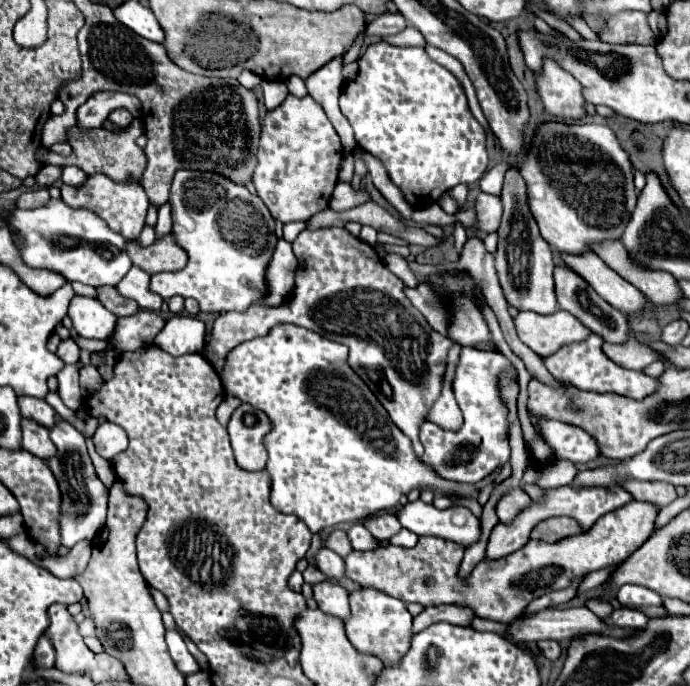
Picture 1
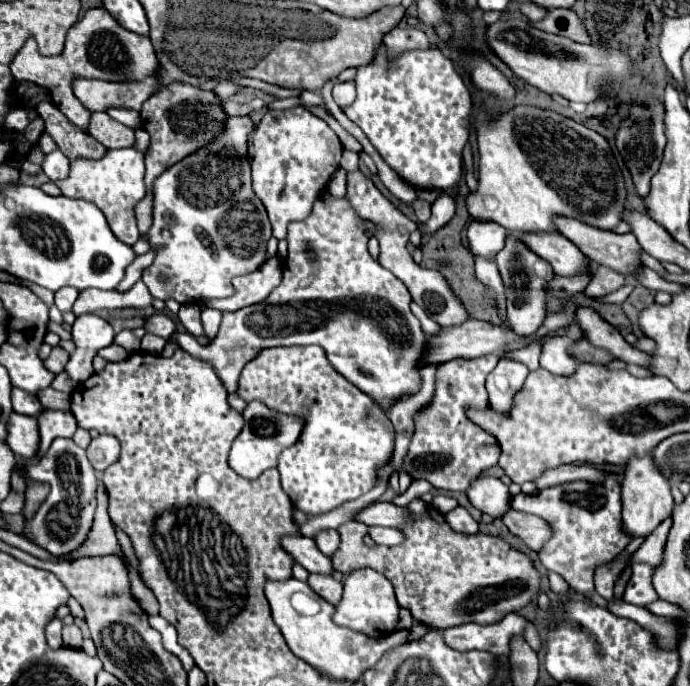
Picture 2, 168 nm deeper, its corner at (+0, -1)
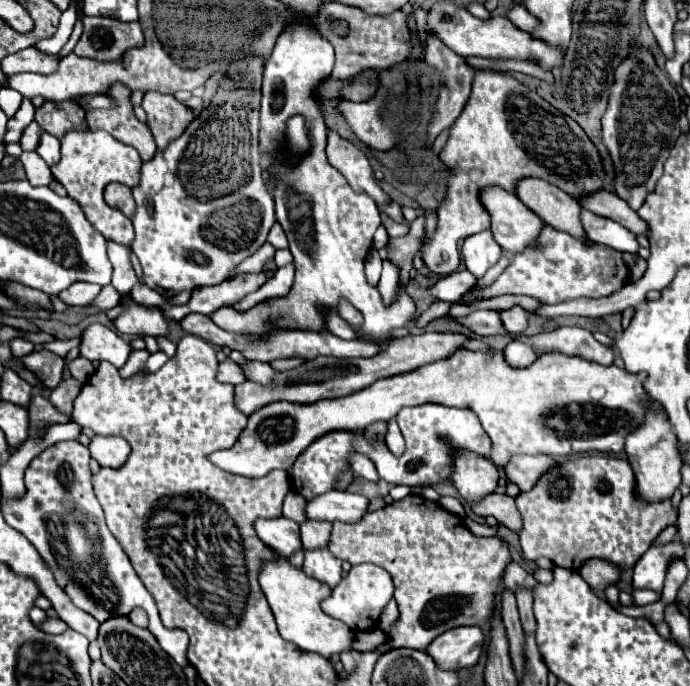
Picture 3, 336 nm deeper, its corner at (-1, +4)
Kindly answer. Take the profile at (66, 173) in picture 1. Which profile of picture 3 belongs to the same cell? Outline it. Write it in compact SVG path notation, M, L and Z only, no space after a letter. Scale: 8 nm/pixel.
M41 132L41 138L39 138L39 146L35 150L49 166L53 166L61 154L59 154L59 140L53 138L49 132Z

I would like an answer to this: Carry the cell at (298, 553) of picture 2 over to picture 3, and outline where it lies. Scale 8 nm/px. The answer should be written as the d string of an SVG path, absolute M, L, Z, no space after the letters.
M285 516L259 518L255 522L255 532L267 546L271 546L275 552L279 552L285 558L301 548L299 524Z

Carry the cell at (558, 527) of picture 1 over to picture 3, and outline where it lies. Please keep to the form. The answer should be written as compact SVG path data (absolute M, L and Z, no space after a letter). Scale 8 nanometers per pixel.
M487 494L485 498L481 498L481 502L471 504L471 510L483 518L487 516L497 518L499 524L507 526L513 532L521 530L521 516L517 512L515 500L505 494Z

